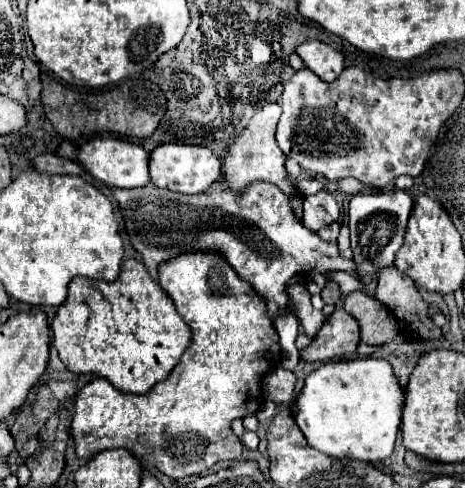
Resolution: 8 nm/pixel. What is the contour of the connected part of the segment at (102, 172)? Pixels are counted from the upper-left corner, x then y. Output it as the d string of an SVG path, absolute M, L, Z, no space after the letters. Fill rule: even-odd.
M97 137L87 143L83 143L77 153L75 161L85 169L85 173L107 187L119 187L119 189L133 189L143 187L149 183L149 171L147 171L147 159L149 153L135 143L129 143L119 137Z

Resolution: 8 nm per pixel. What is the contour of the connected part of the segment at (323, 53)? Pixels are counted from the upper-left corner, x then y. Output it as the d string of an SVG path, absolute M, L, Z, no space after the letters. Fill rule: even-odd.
M305 41L295 49L297 55L305 61L305 67L319 75L323 81L335 81L343 71L343 55L321 41Z

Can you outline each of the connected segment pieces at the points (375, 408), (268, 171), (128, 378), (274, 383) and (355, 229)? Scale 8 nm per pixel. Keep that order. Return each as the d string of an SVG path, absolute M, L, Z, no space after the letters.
M371 357L329 361L319 365L305 377L305 385L295 401L295 421L313 449L337 459L357 459L357 461L377 463L393 453L401 421L401 409L403 409L403 395L393 375L393 369L387 361Z
M267 103L267 105L263 105L263 109L259 109L251 117L247 127L237 137L233 137L233 141L227 147L227 155L221 157L223 181L227 183L227 187L231 191L243 191L247 185L251 185L255 181L273 183L283 191L283 195L289 197L291 209L299 215L299 213L303 213L303 195L297 193L297 185L289 179L289 173L285 171L287 157L283 155L283 151L279 151L279 147L275 143L275 129L277 129L279 115L281 115L281 107L277 103Z
M125 259L121 263L121 275L115 283L103 283L95 279L71 281L69 295L57 309L51 329L53 345L69 371L77 375L93 373L97 377L107 377L107 381L123 393L147 393L155 383L167 379L167 375L191 343L191 329L177 315L173 299L137 259Z
M277 367L275 371L271 371L271 375L267 375L267 379L263 379L265 397L277 405L291 401L293 387L295 387L295 373L283 367Z
M405 191L387 193L357 193L349 203L349 229L351 229L351 251L355 261L355 273L359 279L365 275L379 273L395 261L395 253L403 243L407 219L413 207L413 197Z

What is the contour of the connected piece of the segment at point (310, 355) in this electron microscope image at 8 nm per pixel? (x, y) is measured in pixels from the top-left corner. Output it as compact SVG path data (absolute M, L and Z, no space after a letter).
M335 309L335 313L331 317L327 317L325 325L321 327L321 331L311 341L311 345L301 351L301 357L307 359L307 361L329 361L329 359L337 359L337 357L343 357L343 355L353 355L357 345L359 345L359 325L357 325L357 321L349 313L345 313L343 309Z

